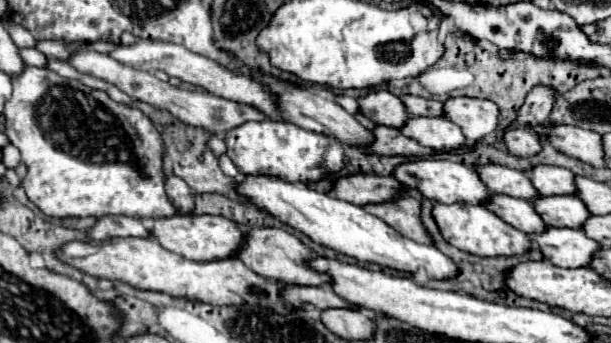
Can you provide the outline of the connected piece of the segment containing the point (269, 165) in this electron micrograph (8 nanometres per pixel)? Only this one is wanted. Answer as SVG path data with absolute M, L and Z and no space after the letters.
M261 121L243 123L231 129L225 137L227 155L245 175L267 173L277 175L283 181L317 181L327 173L337 173L343 167L343 145L333 137L305 131L287 121Z

